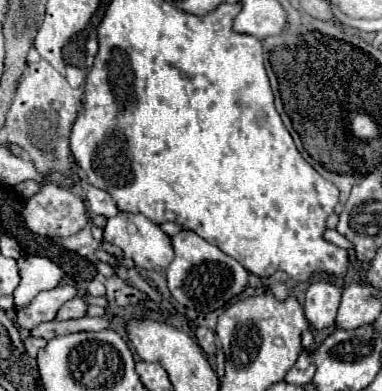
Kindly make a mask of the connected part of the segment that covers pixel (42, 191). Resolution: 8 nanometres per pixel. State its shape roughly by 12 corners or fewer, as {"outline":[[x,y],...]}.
{"outline":[[41,185],[21,221],[43,237],[69,237],[87,223],[71,189]]}

